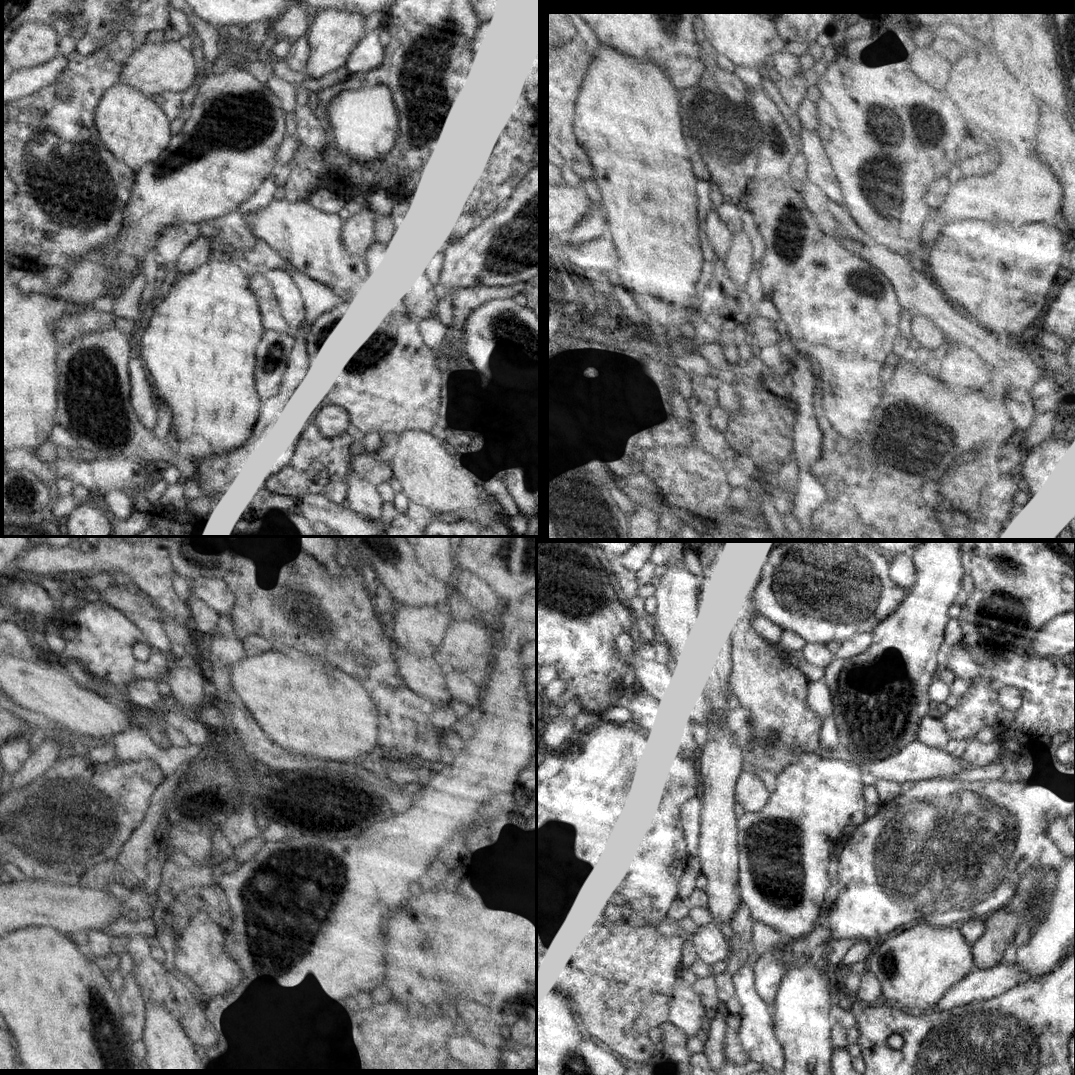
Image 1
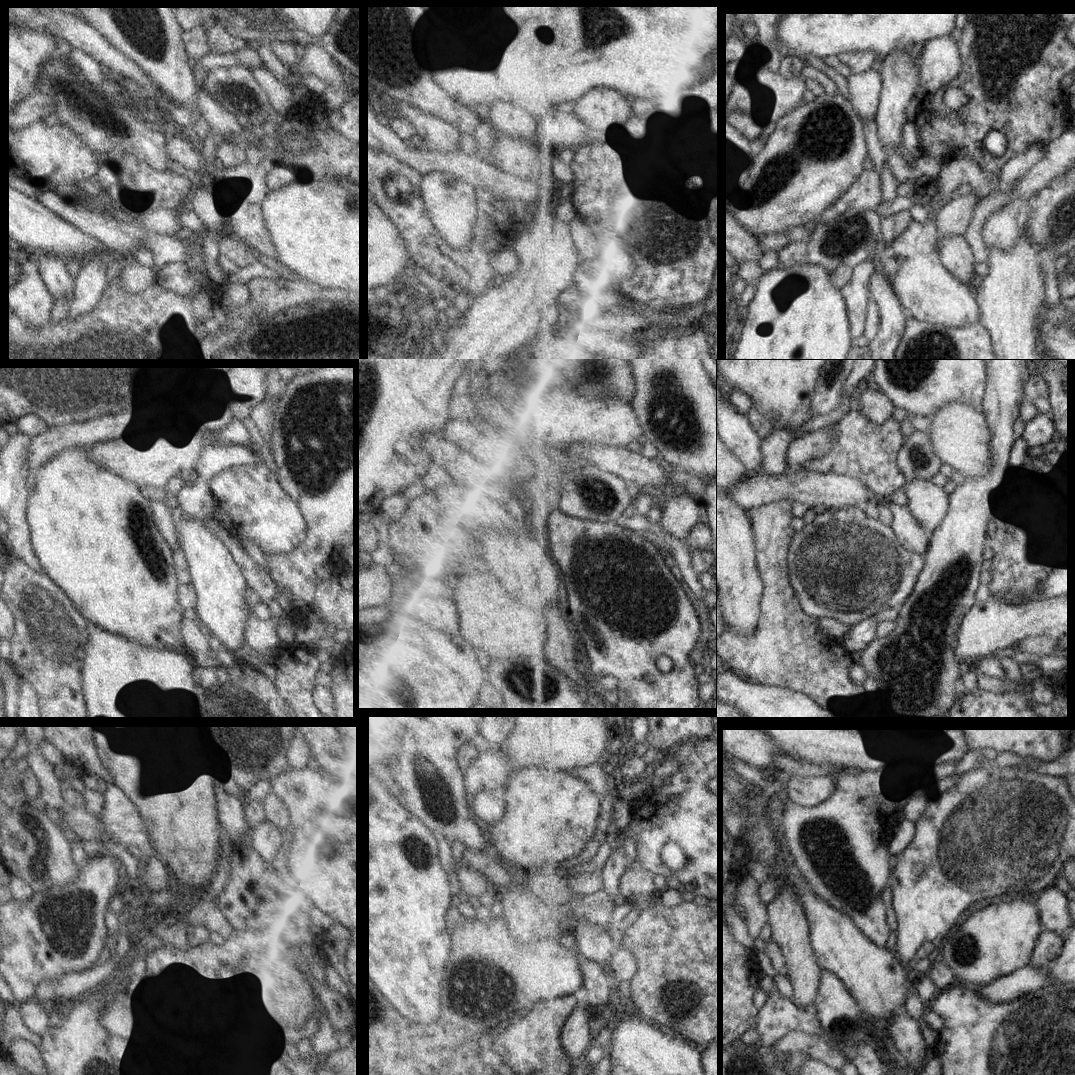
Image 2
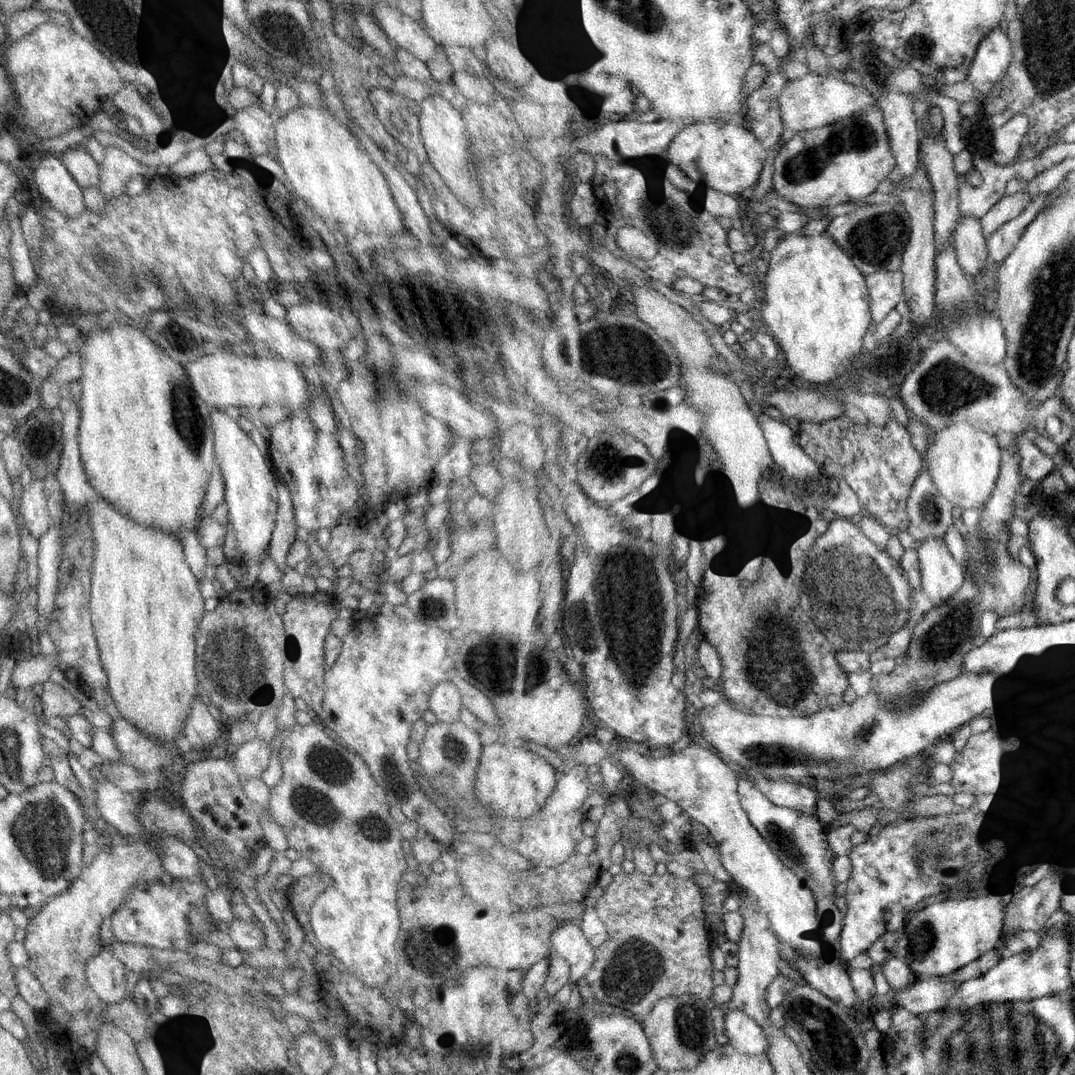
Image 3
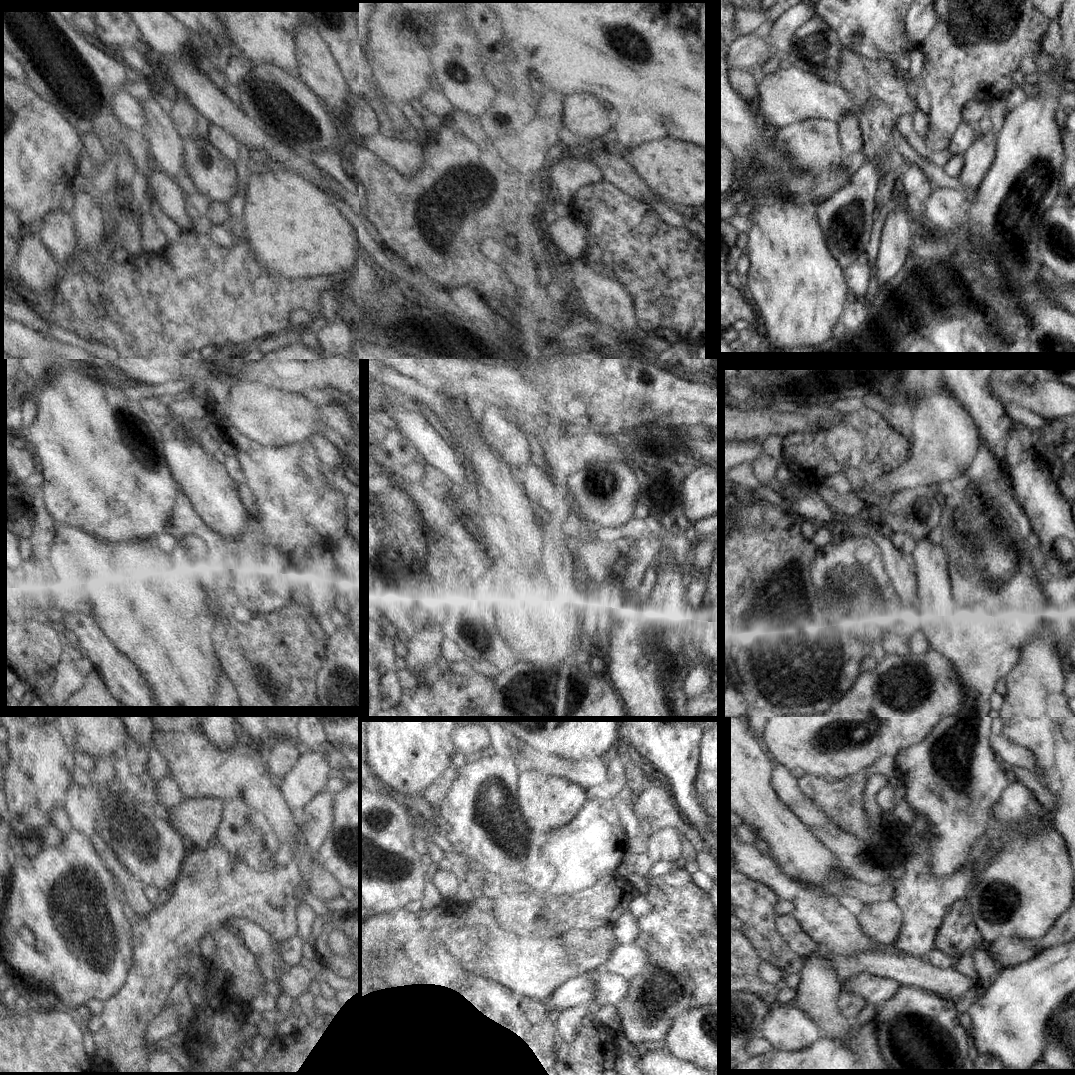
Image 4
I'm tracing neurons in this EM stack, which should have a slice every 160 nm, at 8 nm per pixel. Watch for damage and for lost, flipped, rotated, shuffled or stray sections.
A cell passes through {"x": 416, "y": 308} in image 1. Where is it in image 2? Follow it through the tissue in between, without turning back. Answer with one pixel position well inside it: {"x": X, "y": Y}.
{"x": 957, "y": 254}

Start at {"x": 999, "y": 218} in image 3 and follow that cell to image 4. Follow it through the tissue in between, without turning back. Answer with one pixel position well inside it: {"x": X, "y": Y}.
{"x": 978, "y": 161}

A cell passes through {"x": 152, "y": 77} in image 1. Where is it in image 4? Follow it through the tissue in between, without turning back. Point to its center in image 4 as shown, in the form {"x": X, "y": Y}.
{"x": 788, "y": 96}

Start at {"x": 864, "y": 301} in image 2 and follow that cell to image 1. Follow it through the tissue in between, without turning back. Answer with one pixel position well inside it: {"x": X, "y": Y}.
{"x": 271, "y": 310}

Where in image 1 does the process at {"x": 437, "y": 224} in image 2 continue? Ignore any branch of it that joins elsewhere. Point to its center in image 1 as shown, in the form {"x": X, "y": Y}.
{"x": 424, "y": 677}

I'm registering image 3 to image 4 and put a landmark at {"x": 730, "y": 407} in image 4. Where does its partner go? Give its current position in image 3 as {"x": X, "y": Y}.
{"x": 742, "y": 362}

